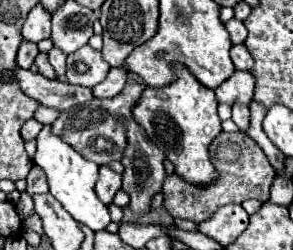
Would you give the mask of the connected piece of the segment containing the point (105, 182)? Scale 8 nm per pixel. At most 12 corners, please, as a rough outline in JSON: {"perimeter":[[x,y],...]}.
{"perimeter":[[110,166],[98,170],[96,194],[110,204],[122,188],[122,176]]}

